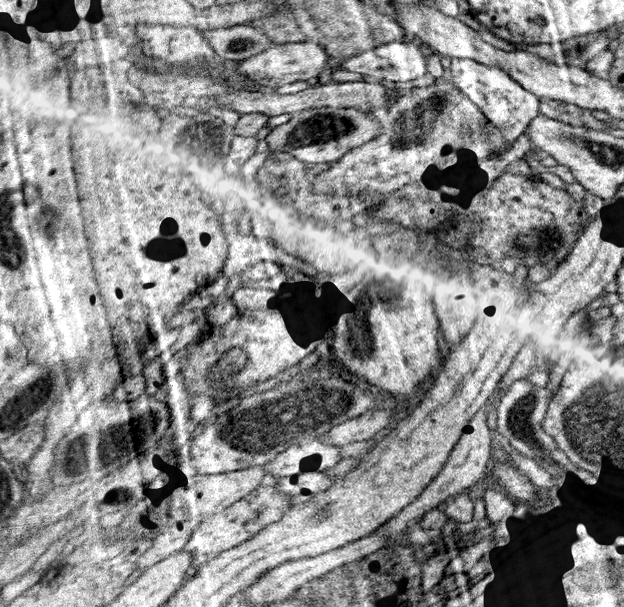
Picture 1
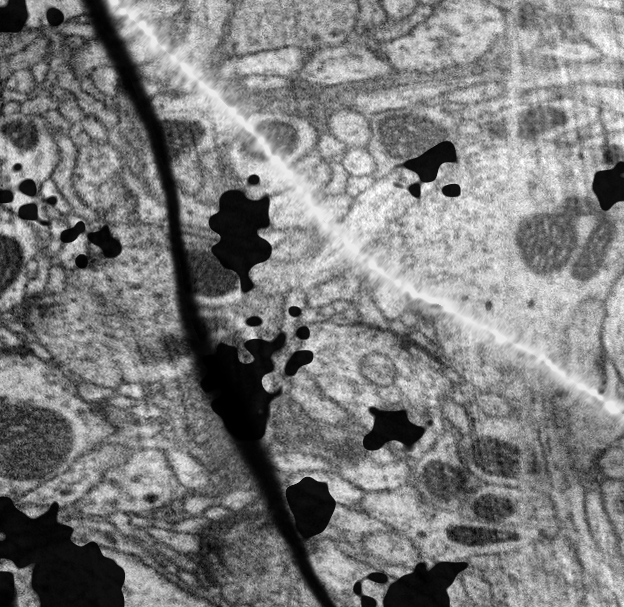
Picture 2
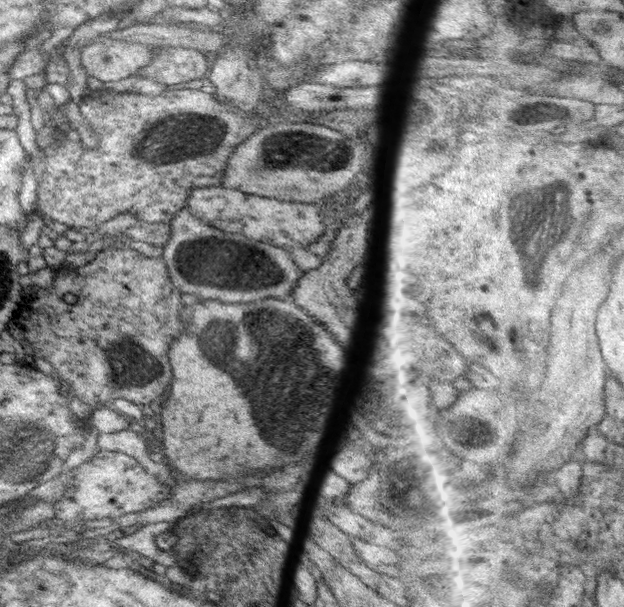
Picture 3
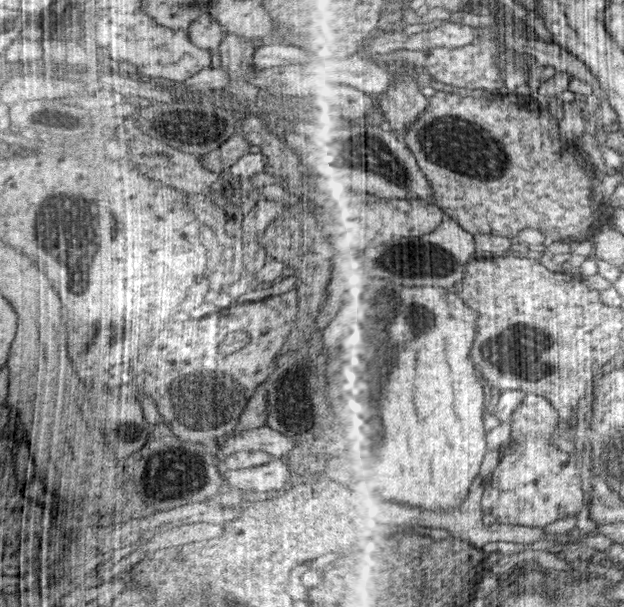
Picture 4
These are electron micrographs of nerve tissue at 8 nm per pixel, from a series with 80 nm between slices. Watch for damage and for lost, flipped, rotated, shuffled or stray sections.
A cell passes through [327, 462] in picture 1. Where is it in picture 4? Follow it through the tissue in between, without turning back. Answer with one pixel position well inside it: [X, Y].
[261, 480]

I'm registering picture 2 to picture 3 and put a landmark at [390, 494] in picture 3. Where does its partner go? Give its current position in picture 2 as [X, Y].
[420, 499]

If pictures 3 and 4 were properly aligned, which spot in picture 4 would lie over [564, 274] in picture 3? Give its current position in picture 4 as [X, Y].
[42, 274]

